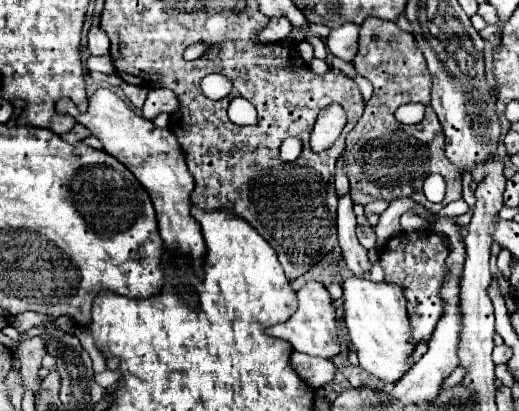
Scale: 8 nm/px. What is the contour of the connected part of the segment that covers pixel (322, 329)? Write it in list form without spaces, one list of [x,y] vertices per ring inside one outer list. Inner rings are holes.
[[[318,281],[306,283],[298,291],[298,309],[296,309],[296,313],[288,321],[268,327],[266,333],[272,335],[272,337],[286,339],[296,351],[306,353],[306,355],[316,355],[316,357],[330,359],[330,357],[338,355],[338,351],[340,351],[338,333],[336,333],[336,309],[332,305],[332,299],[330,299],[326,287]]]

